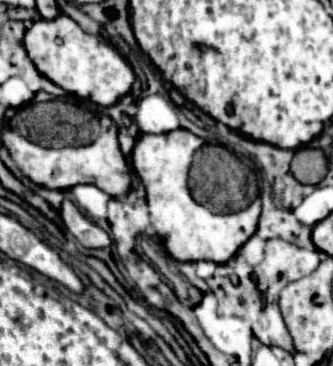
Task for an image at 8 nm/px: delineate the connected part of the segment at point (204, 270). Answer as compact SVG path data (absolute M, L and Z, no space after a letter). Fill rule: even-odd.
M198 261L194 262L194 264L196 264L196 276L198 276L198 278L202 278L202 280L207 280L212 277L217 265L219 265L208 261Z

